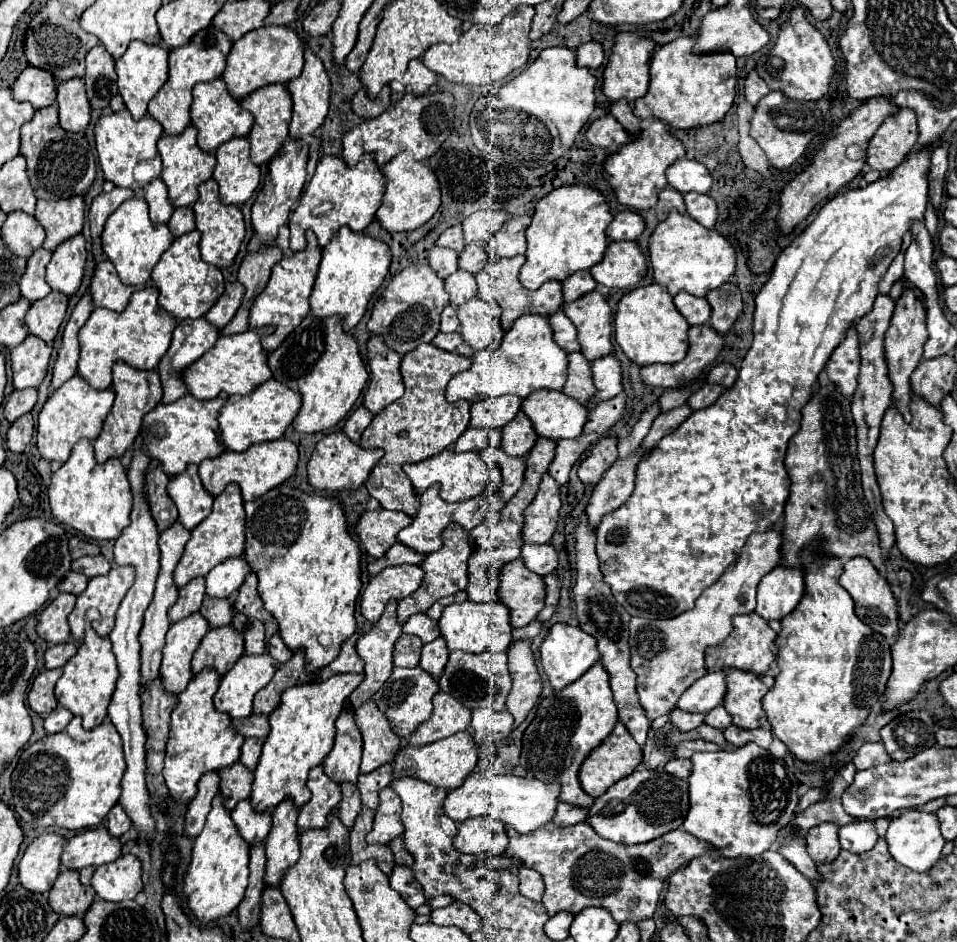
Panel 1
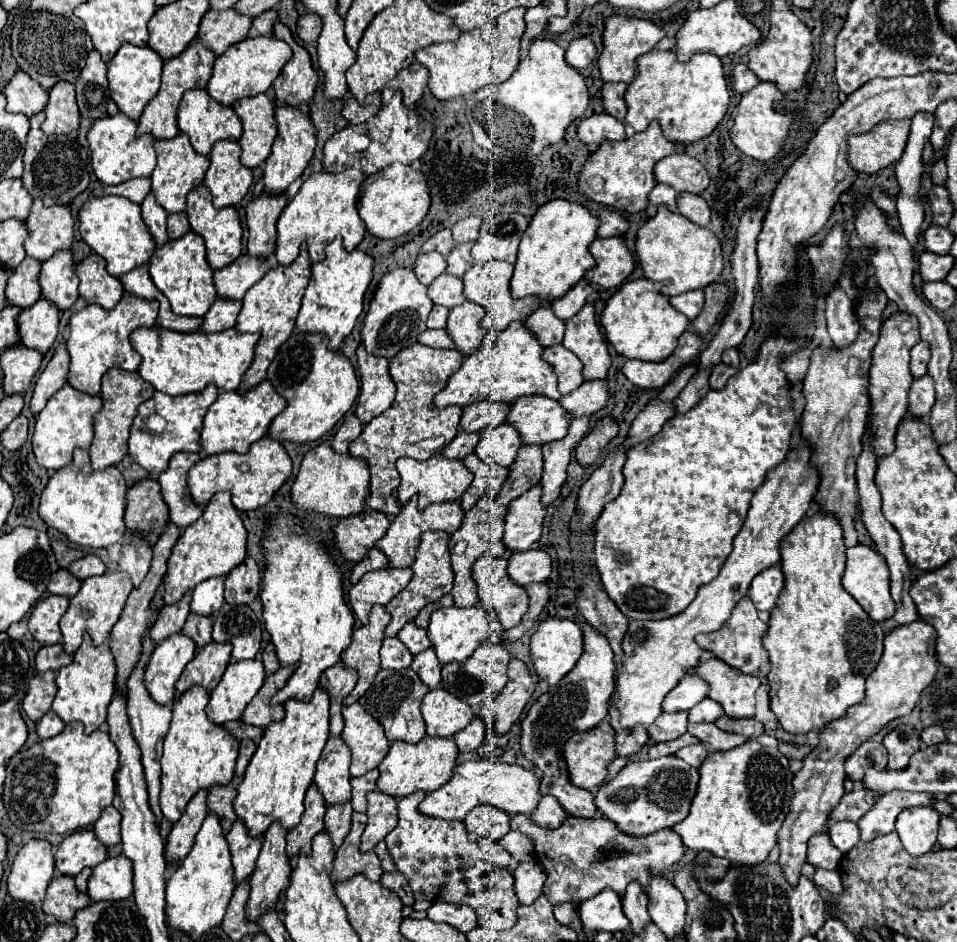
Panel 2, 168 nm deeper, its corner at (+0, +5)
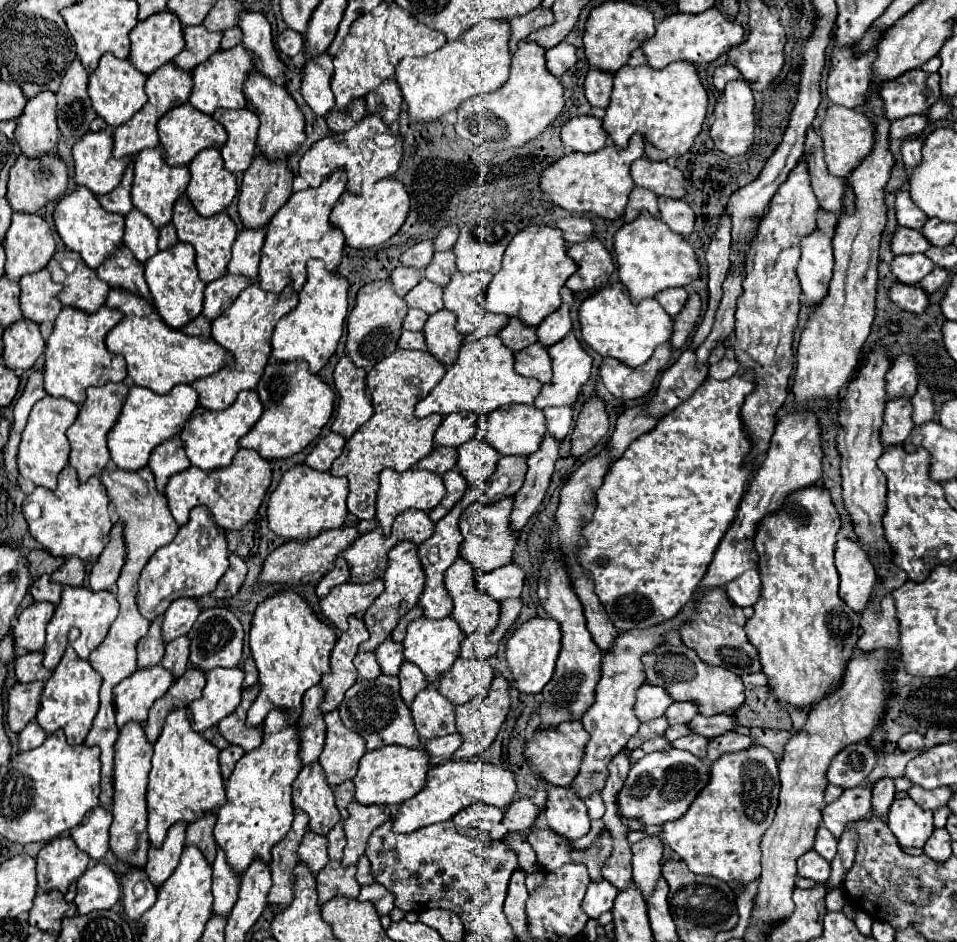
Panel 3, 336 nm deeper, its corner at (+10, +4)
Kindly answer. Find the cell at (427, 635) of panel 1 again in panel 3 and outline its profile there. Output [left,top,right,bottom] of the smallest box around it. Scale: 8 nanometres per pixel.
[375,637,403,675]

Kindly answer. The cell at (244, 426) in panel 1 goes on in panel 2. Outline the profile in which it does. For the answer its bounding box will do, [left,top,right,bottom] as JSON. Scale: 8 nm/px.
[201,380,287,456]

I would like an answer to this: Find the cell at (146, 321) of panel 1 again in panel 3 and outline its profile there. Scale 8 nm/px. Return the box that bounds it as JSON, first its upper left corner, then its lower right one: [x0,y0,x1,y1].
[45,305,127,403]

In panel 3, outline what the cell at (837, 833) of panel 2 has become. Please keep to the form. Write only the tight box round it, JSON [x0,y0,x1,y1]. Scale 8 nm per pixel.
[815,827,837,861]

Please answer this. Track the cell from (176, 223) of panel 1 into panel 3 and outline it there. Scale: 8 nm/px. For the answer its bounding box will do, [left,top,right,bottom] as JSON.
[159,223,179,249]

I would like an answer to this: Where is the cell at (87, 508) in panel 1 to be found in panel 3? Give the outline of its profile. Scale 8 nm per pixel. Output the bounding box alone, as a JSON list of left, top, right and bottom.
[23,465,113,559]

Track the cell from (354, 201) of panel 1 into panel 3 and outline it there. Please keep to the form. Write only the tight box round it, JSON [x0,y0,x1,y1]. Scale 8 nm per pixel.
[259,171,345,293]

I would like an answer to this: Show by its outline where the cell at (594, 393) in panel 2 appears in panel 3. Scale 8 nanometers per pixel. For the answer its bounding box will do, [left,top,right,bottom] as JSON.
[545,405,575,441]

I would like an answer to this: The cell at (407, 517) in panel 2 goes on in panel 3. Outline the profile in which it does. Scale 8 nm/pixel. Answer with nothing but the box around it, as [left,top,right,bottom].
[343,527,389,583]

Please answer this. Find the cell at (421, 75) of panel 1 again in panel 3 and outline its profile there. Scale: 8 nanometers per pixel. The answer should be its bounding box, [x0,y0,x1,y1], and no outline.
[375,79,403,125]

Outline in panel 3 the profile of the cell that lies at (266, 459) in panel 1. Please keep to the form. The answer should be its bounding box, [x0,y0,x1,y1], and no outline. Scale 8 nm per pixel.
[165,449,271,531]

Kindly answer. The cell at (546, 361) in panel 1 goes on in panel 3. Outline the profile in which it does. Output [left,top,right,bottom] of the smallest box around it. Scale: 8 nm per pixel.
[415,335,543,417]

